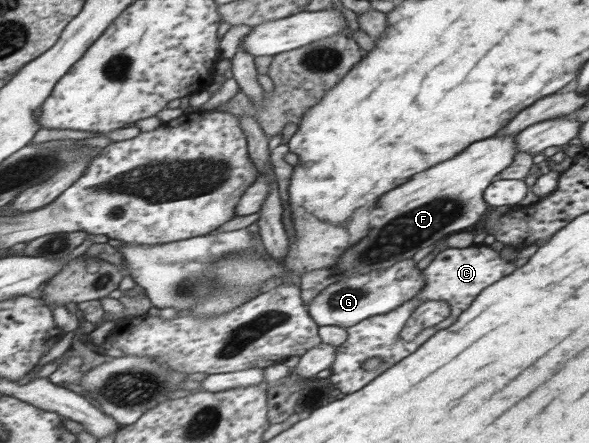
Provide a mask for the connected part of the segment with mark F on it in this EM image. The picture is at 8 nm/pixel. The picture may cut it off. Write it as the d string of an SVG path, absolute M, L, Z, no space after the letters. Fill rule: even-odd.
M492 136L474 142L458 155L439 162L429 170L414 174L414 180L390 190L380 200L378 224L362 238L354 248L338 258L338 264L331 265L333 274L344 273L353 277L386 269L396 262L412 259L418 250L435 245L444 235L465 231L476 224L486 212L489 204L484 201L484 191L514 162L517 136ZM348 272L348 274L346 274Z

